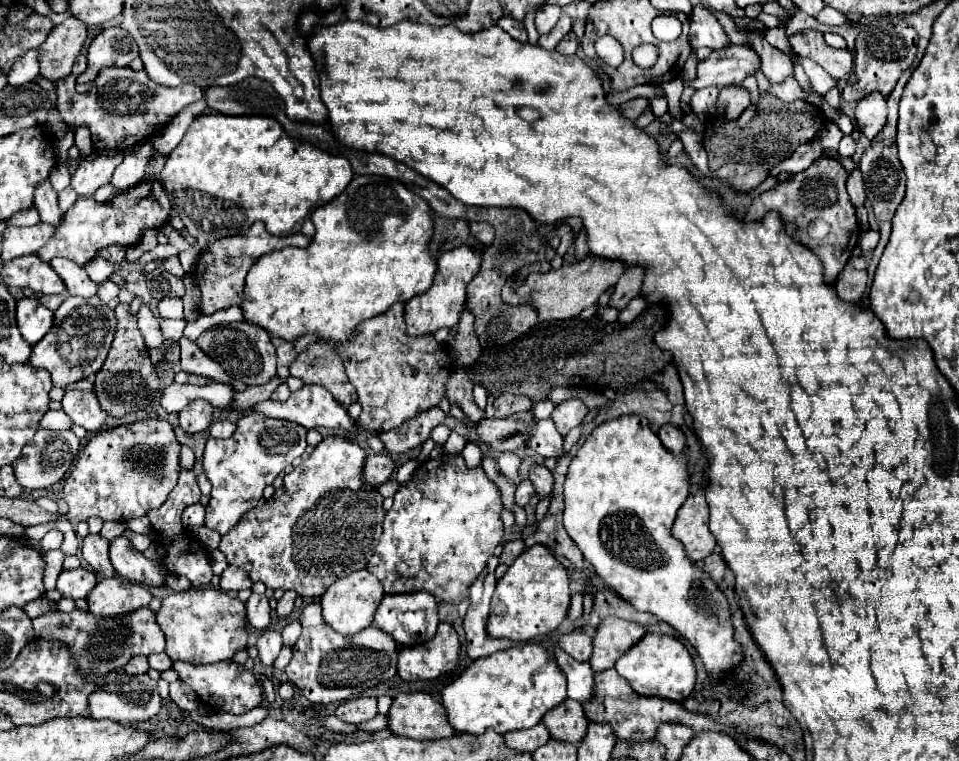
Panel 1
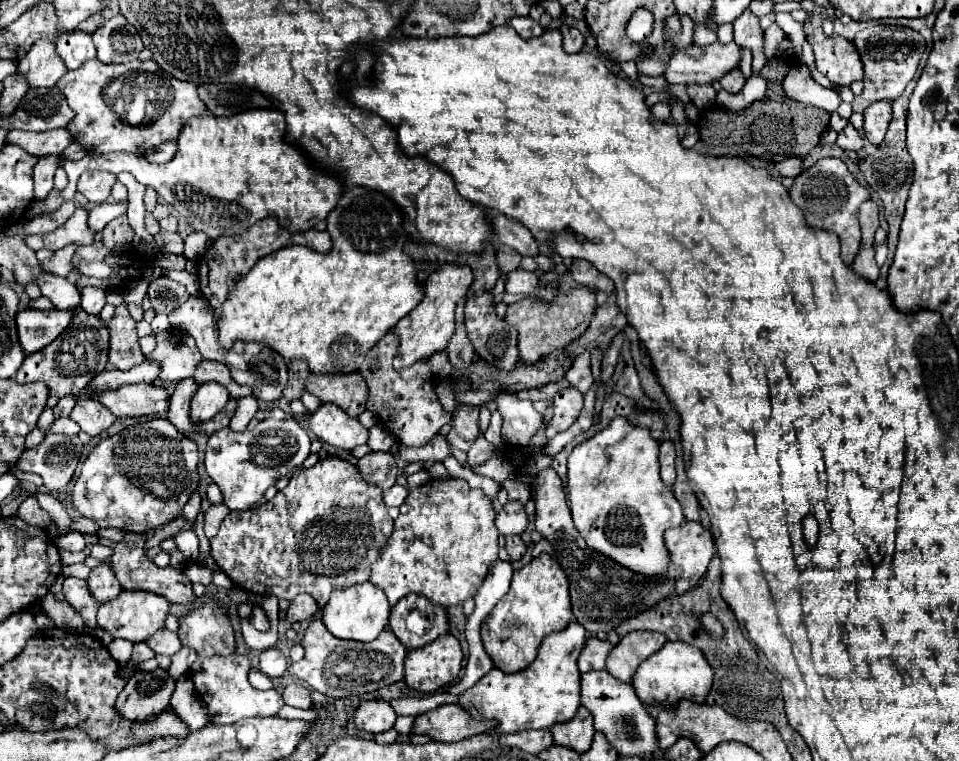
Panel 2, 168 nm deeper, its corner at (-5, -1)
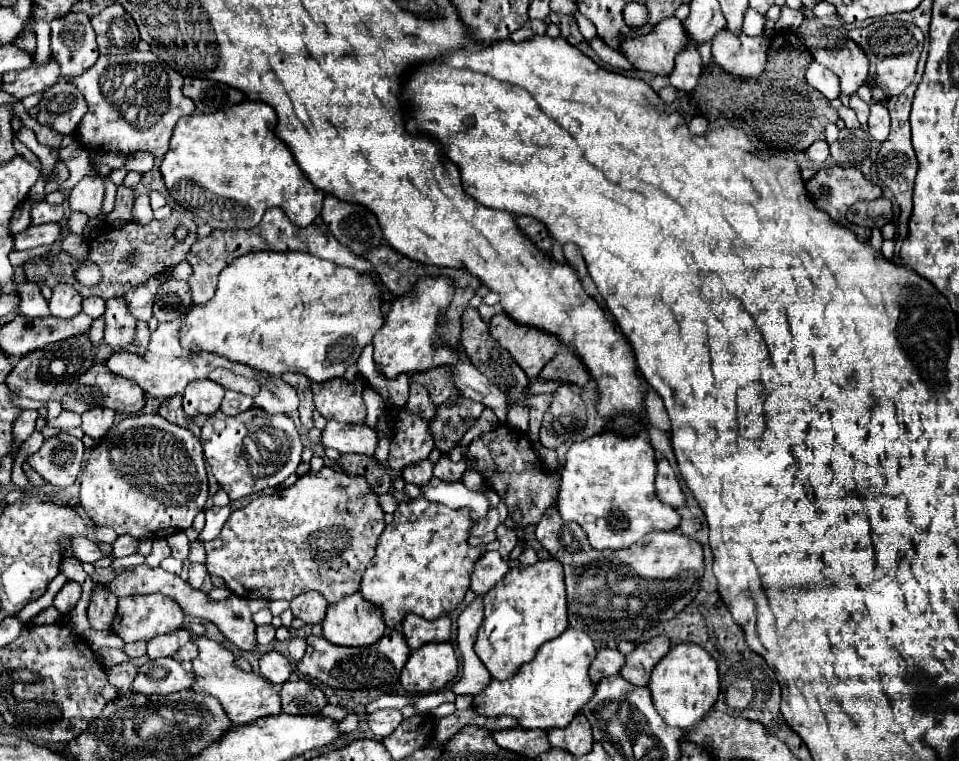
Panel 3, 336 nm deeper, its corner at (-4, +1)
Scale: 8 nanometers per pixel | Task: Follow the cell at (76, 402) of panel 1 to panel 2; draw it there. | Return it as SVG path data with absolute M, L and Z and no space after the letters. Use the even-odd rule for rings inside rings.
M80 398L70 418L90 436L98 436L100 432L110 428L112 422L116 420L116 416L106 406L102 406L98 400L92 398Z

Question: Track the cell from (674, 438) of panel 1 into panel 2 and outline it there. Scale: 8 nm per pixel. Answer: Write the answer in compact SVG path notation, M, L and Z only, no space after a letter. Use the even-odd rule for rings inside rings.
M664 440L660 444L660 474L668 488L674 486L674 478L676 478L674 468L676 468L676 448L670 440Z

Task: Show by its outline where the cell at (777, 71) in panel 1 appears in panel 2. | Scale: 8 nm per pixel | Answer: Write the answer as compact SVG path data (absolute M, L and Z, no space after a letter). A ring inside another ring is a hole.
M750 10L734 20L734 42L752 50L752 70L762 70L770 62L764 54L764 30L760 28L760 20Z

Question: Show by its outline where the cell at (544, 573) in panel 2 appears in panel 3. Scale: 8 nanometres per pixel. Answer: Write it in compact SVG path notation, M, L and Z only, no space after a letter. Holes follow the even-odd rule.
M539 560L533 566L515 566L485 594L485 620L477 632L475 654L493 680L507 680L535 656L541 644L561 636L567 626L561 562Z

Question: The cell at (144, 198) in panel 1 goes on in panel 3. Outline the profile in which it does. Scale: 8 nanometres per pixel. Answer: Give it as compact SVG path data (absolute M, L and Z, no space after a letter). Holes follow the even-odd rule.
M39 224L39 226L29 226L27 230L19 232L15 238L15 250L27 250L27 248L37 248L37 246L51 246L61 234L59 224Z

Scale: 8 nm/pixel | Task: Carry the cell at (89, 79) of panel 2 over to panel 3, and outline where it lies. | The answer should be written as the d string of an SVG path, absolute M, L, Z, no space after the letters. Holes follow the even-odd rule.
M131 50L119 56L99 56L93 68L85 70L81 78L73 78L73 84L83 92L89 106L89 112L79 124L81 142L95 152L133 154L145 150L155 158L163 158L173 126L181 116L191 116L195 110L193 102L181 92L183 76L153 52ZM141 114L149 118L141 120Z

